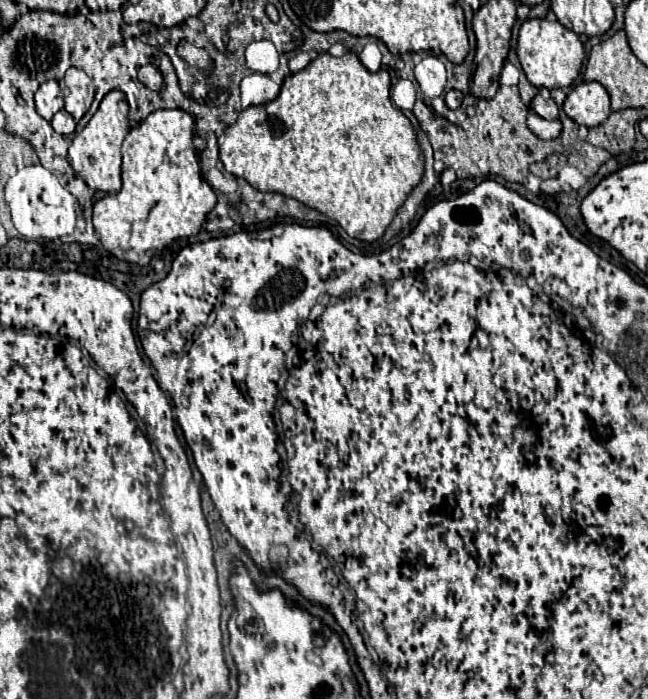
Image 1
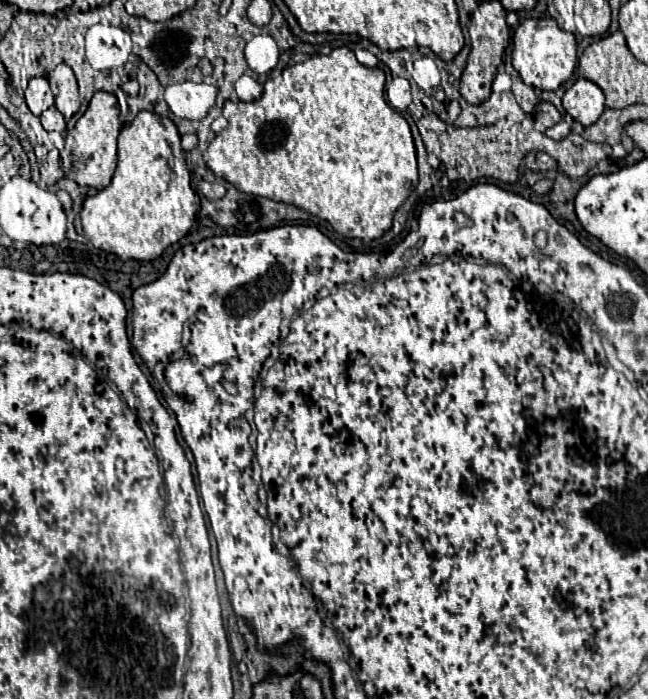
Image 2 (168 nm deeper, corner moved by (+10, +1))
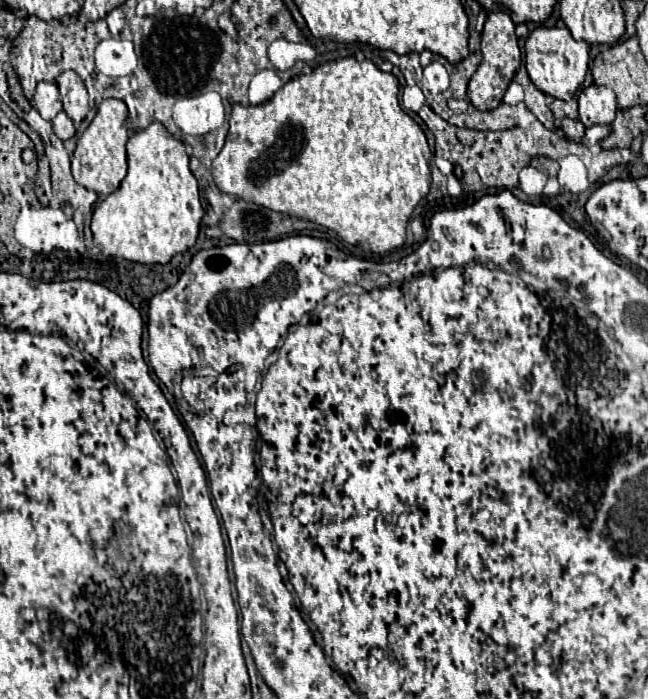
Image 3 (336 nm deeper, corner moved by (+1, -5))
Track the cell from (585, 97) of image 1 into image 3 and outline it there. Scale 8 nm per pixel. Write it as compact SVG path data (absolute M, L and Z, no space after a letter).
M588 86L578 96L580 122L590 128L594 124L610 124L618 112L616 96L606 86Z

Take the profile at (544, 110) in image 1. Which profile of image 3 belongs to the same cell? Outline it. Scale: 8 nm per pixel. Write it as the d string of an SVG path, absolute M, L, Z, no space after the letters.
M562 118L560 128L566 134L566 138L574 140L574 142L578 142L582 138L582 132L584 132L584 124L580 120L572 120L572 118Z

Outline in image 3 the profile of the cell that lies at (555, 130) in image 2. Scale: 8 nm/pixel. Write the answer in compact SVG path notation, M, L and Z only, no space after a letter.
M590 126L584 132L584 138L580 140L584 146L594 146L596 142L600 142L604 136L608 136L608 126Z

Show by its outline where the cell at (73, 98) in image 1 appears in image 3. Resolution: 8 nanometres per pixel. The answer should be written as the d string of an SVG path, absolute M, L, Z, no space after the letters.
M74 70L62 72L58 76L56 84L60 88L60 98L62 98L62 104L64 104L64 112L74 120L74 124L80 124L86 118L86 114L90 112L86 86L82 84L80 76Z

